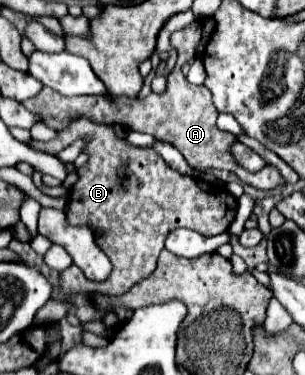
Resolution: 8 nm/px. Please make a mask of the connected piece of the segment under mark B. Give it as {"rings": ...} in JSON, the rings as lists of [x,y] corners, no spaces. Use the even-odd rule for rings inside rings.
{"rings":[[[74,117],[74,121],[66,129],[58,132],[56,139],[50,141],[30,139],[26,145],[34,150],[56,156],[76,139],[88,139],[86,147],[82,149],[82,153],[88,155],[88,161],[78,169],[80,179],[72,187],[72,193],[70,193],[68,221],[72,225],[88,225],[92,231],[96,231],[96,229],[104,231],[104,237],[96,235],[96,243],[110,257],[114,269],[112,269],[112,277],[108,277],[108,281],[96,285],[96,283],[88,281],[80,273],[80,269],[76,269],[76,265],[68,267],[60,275],[60,289],[64,291],[64,295],[74,295],[74,293],[100,293],[100,295],[112,295],[112,297],[124,295],[130,291],[132,285],[136,285],[136,281],[142,281],[144,277],[148,277],[148,273],[152,273],[152,269],[156,269],[158,255],[164,249],[164,239],[170,231],[174,231],[178,227],[186,227],[204,237],[210,237],[210,235],[228,231],[230,223],[234,221],[236,199],[224,187],[218,187],[200,177],[182,175],[182,173],[170,169],[166,165],[166,161],[154,149],[134,147],[124,137],[116,137],[112,125],[100,125],[88,117]]]}

